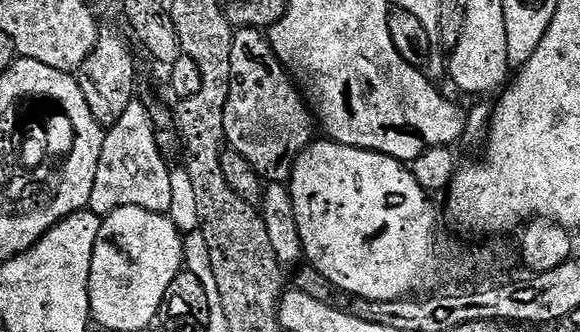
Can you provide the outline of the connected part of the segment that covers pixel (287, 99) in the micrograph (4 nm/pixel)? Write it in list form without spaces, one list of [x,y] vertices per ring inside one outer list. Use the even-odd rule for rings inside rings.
[[[242,28],[233,35],[230,74],[232,75],[230,98],[226,102],[224,115],[224,138],[227,147],[233,152],[242,154],[242,158],[246,158],[246,162],[250,162],[254,170],[258,170],[261,180],[273,184],[291,181],[296,159],[307,150],[309,144],[313,143],[314,116],[301,89],[294,83],[288,69],[276,57],[272,43],[261,29]]]

